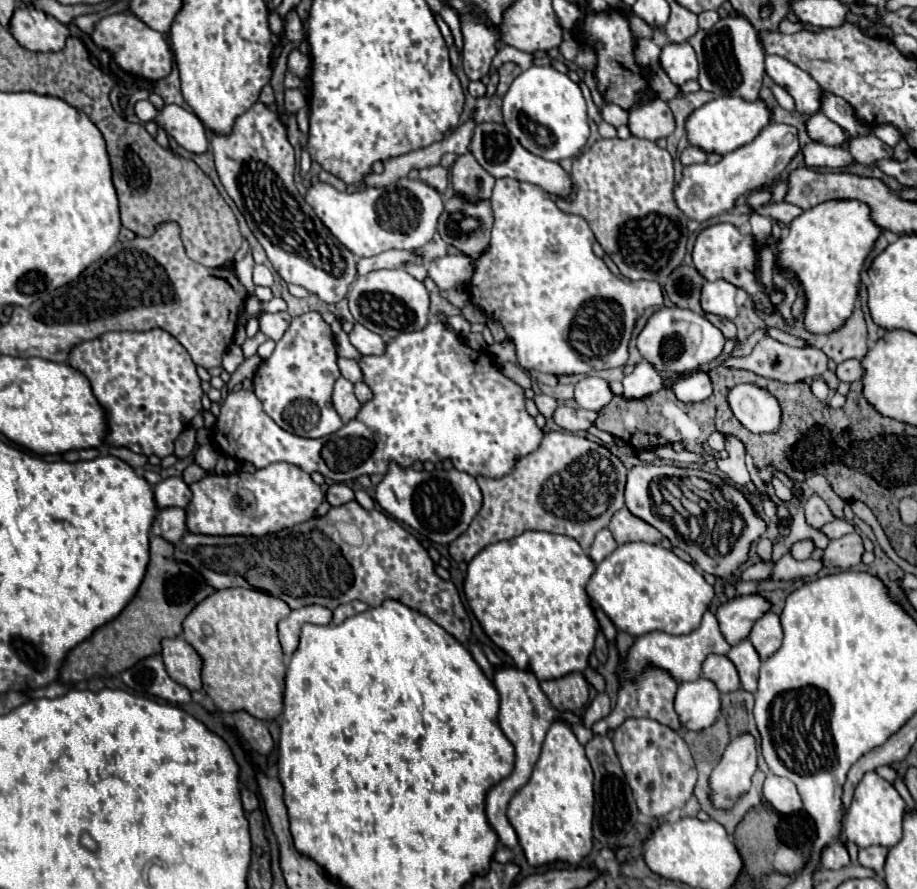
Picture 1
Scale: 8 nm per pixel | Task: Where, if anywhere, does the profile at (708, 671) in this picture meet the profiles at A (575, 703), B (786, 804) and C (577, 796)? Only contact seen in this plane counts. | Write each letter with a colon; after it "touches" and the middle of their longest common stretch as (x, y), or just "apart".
A: apart
B: apart
C: apart

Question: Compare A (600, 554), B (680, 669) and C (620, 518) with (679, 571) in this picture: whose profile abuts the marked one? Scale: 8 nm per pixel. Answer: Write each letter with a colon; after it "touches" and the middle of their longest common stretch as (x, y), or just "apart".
A: touches (607, 555)
B: touches (674, 634)
C: touches (639, 541)

